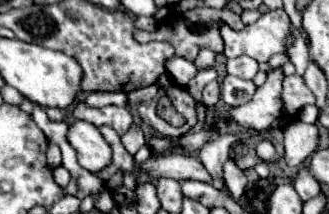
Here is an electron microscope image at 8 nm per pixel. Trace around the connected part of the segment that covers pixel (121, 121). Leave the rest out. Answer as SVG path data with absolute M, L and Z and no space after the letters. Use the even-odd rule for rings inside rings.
M79 102L74 105L72 115L76 119L88 121L88 123L92 123L96 127L108 125L118 135L126 133L130 129L130 125L132 125L130 111L126 107L118 107L118 105L108 105L108 107L102 107L102 109L92 109L92 107L86 107L83 102Z

